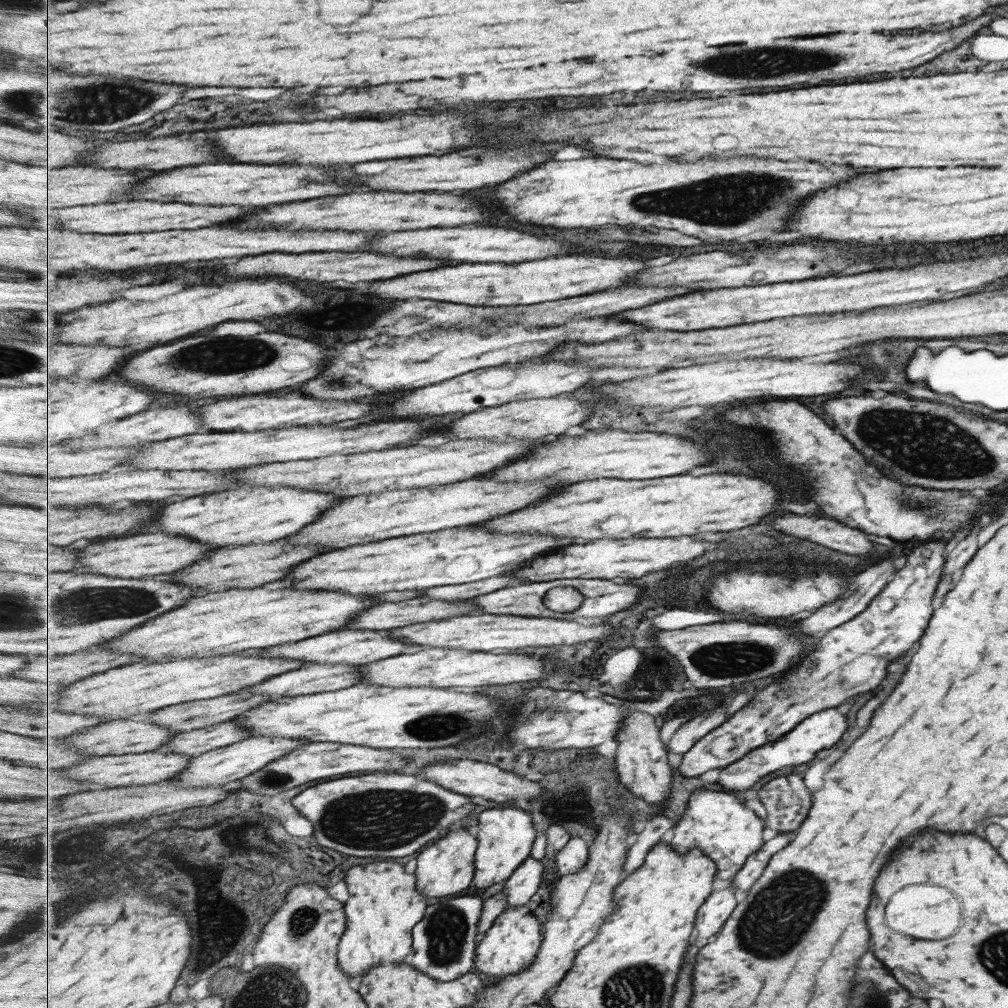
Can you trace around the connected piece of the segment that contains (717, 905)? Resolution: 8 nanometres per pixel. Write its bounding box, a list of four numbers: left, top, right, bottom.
[693,882,737,948]

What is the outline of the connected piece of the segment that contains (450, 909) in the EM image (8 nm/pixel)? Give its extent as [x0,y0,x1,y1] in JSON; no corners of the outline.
[409,894,484,982]

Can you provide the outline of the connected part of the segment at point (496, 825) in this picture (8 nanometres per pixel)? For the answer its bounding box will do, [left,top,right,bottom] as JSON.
[474,808,537,890]

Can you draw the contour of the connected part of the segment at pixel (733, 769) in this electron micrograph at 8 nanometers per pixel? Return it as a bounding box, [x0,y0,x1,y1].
[717,708,845,791]

